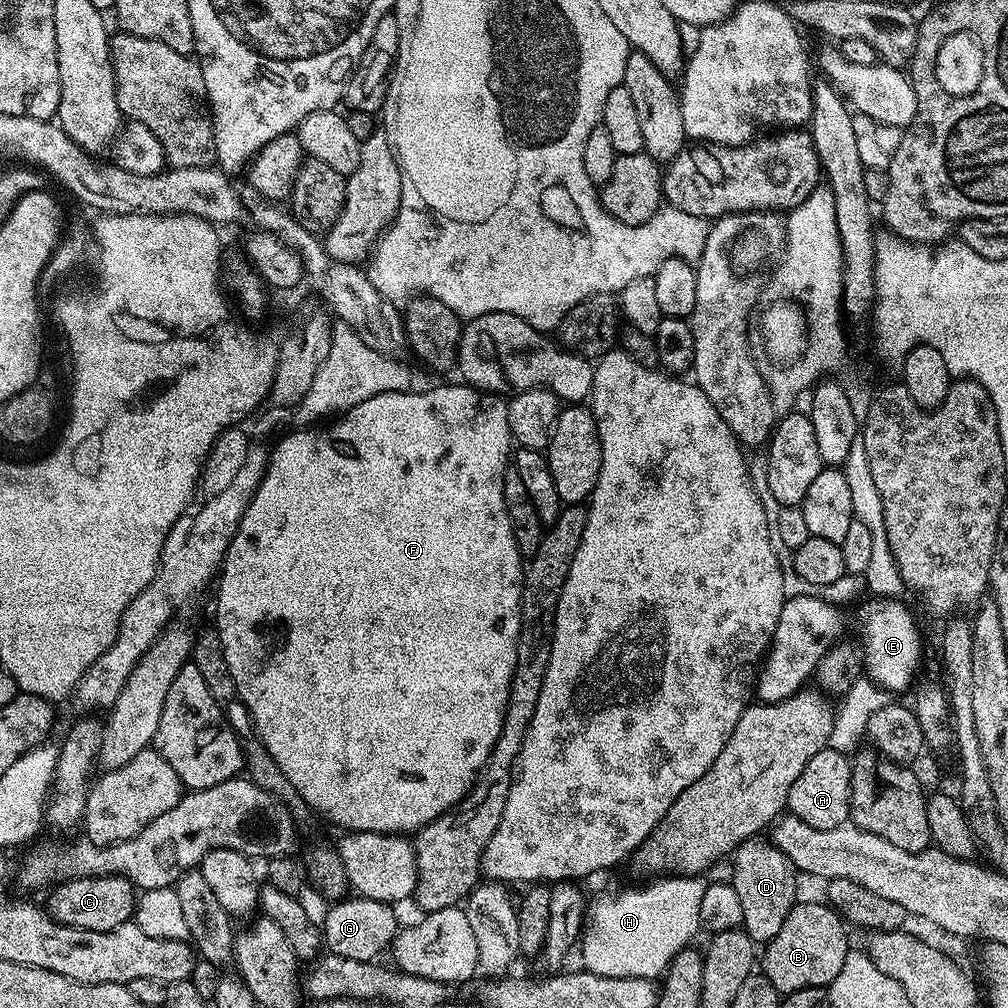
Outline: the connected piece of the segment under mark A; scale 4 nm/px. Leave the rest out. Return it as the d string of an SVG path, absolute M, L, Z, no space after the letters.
M823 748L814 754L788 790L787 811L798 817L806 826L818 830L839 828L849 819L850 786L853 761L845 753L833 748Z

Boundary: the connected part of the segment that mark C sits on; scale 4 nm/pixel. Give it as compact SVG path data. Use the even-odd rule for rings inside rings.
M73 876L61 879L56 886L48 896L46 911L57 924L109 932L120 924L129 923L136 911L137 889L122 876Z

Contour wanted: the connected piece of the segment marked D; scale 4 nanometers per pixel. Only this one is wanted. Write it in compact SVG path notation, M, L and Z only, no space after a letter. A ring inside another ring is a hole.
M749 838L741 841L736 845L731 853L730 861L732 860L732 877L730 883L734 894L738 896L738 903L742 906L742 930L752 939L753 945L763 946L769 940L774 938L774 934L778 934L781 929L782 922L786 920L786 914L792 905L797 903L796 896L796 879L797 873L794 871L792 864L775 848L767 839Z

